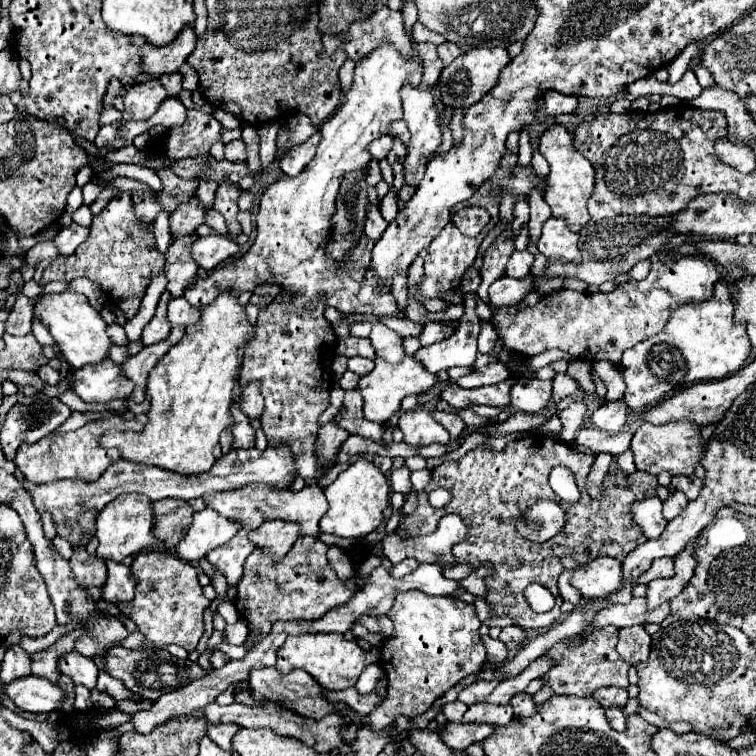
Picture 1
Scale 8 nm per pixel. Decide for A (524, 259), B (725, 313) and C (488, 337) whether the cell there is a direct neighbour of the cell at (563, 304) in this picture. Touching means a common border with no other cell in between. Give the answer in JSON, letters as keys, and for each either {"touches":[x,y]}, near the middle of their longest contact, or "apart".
{"A":"apart","B":{"touches":[668,321]},"C":{"touches":[495,328]}}

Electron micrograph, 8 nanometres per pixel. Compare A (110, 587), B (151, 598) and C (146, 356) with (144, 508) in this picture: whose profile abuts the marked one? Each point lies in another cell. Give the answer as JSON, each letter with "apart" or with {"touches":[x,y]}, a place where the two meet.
{"A":{"touches":[113,559]},"B":{"touches":[146,549]},"C":"apart"}

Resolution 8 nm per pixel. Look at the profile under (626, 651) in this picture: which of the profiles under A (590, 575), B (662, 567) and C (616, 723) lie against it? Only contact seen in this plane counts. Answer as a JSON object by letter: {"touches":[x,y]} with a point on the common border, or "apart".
{"A":"apart","B":"apart","C":"apart"}

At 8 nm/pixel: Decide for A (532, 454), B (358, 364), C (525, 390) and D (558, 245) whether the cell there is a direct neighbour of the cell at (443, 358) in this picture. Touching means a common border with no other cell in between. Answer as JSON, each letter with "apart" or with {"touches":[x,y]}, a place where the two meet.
{"A":"apart","B":"apart","C":"apart","D":"apart"}

